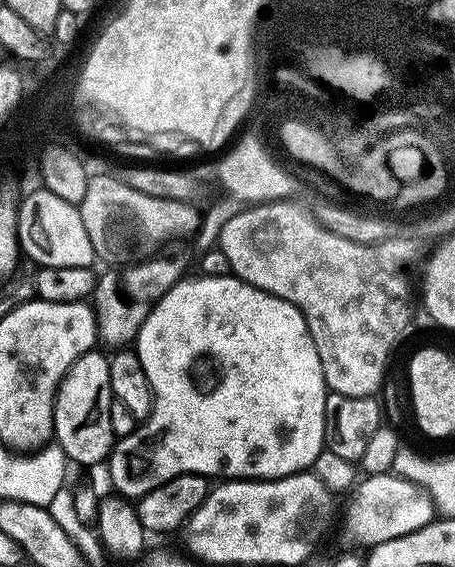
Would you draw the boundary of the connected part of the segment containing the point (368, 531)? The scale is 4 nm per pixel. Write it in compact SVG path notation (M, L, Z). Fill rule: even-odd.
M391 472L364 477L351 496L345 522L348 530L365 546L384 543L385 540L419 531L434 521L437 514L435 500L425 486Z

